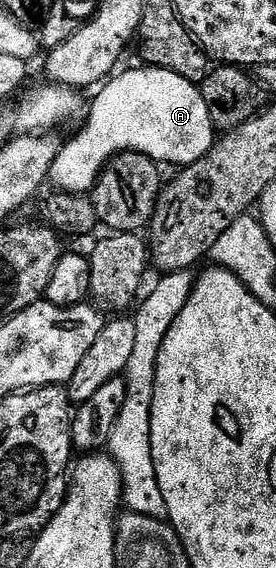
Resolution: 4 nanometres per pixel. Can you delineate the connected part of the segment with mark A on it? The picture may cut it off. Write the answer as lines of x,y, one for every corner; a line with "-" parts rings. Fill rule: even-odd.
141,69
126,70
119,78
111,77
97,91
99,94
95,96
94,103
91,106
89,103
88,113
85,115
86,127
62,151
59,149
55,153
54,162
50,165
49,181
55,182
58,185
55,187
61,193
85,195
93,191
98,175
102,173
107,163
123,152
145,154
159,164
171,162
174,168
181,168
191,166
193,162
200,160
214,145
216,131
210,118
209,106
204,102
199,87
171,70

